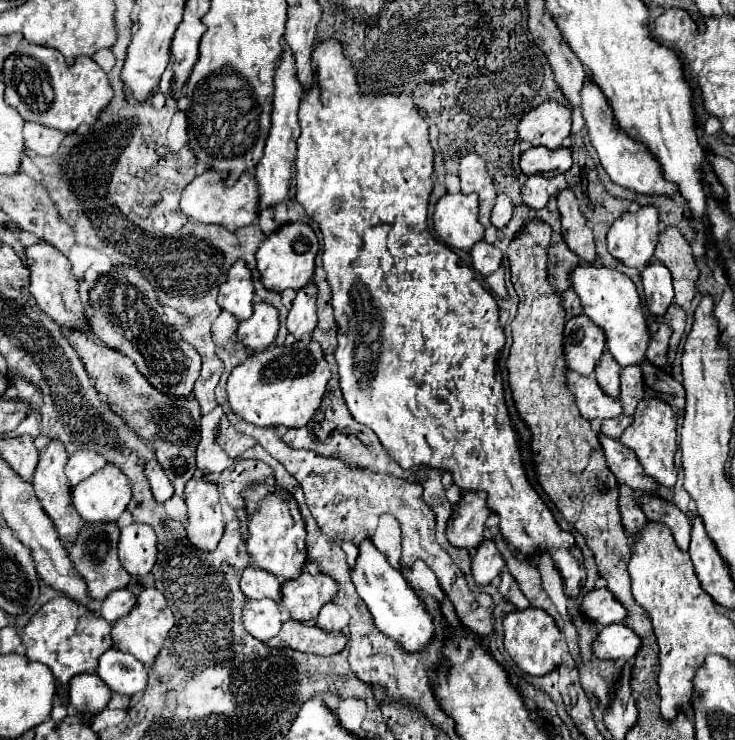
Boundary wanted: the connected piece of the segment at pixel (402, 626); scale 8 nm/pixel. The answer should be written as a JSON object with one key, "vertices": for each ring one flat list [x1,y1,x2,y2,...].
{"vertices":[[368,539,360,543,360,557,358,557,358,565,352,569,352,581,356,585,358,595,368,605,368,611,372,613,376,627,382,629,382,633,386,633,388,637,392,637,404,651,422,653,432,643,434,621,424,601,406,583,402,573,394,569]]}

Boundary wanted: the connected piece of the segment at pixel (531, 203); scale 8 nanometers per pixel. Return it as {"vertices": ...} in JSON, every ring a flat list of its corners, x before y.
{"vertices":[[530,175,522,185,522,201,532,209,542,209,548,203,548,179,542,175]]}

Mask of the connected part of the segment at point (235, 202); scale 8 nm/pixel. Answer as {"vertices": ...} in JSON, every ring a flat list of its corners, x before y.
{"vertices":[[204,171,202,175,196,175,186,189,182,191,180,209,192,217,198,223,216,223,226,229,238,229,244,225,250,225,256,219,258,211,258,193,256,193,256,181,252,179,252,173,242,173,240,179,232,187,224,187,222,175,216,171]]}

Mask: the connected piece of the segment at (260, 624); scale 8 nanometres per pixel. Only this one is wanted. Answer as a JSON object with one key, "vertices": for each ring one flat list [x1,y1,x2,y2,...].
{"vertices":[[246,599,242,611,242,623,246,631,256,637,258,641,268,641,278,635,282,627,280,607,272,599]]}

